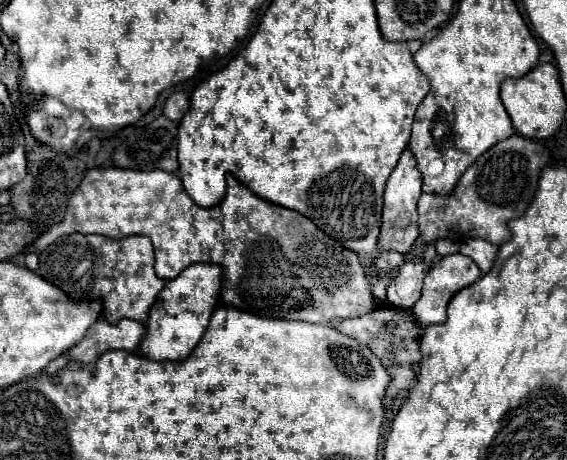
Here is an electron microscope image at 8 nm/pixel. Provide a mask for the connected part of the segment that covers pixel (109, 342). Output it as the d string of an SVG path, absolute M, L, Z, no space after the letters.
M97 319L83 341L79 341L67 355L77 363L93 363L105 351L119 349L119 351L135 351L145 335L145 325L121 319L117 325L109 325L105 319Z

